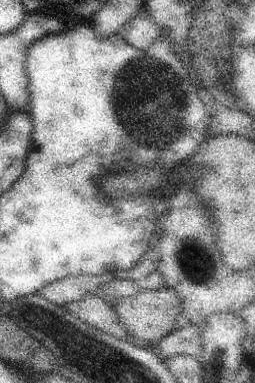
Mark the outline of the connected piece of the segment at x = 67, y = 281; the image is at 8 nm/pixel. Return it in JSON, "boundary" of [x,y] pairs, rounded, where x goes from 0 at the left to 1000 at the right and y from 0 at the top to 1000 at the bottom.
{"boundary":[[[408,713],[376,718],[298,718],[294,723],[259,723],[243,731],[200,736],[157,757],[157,768],[196,789],[255,802],[275,789],[337,778],[341,770],[369,768],[384,752],[404,749],[439,726],[443,713]]]}

